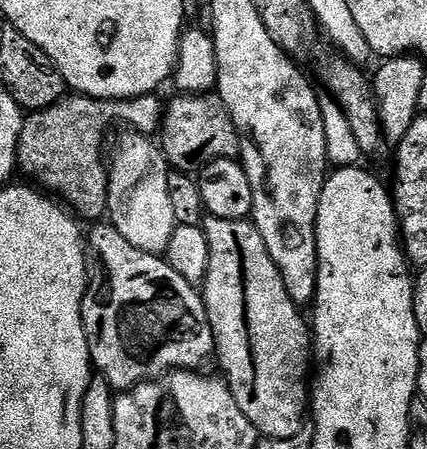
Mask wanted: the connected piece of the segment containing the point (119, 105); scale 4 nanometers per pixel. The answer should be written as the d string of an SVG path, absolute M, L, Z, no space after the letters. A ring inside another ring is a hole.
M78 93L68 94L62 99L58 99L51 107L46 107L40 111L32 111L26 116L26 123L21 129L20 144L17 145L17 159L18 170L27 174L32 184L38 185L44 192L50 193L52 196L58 197L80 220L95 219L91 221L99 221L107 215L107 198L109 197L109 181L107 180L107 172L109 170L108 160L105 158L105 151L103 155L103 138L107 135L107 130L110 129L114 123L132 123L134 130L139 133L158 132L163 126L163 113L165 110L164 100L159 100L158 94L142 95L136 99L91 99L88 95L81 95Z

